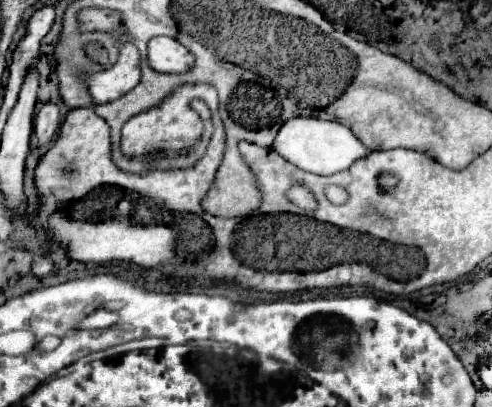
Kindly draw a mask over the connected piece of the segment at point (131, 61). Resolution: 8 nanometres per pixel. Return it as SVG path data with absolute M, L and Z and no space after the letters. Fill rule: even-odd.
M122 37L122 41L124 41L124 45L120 51L120 59L116 61L114 67L110 67L108 71L92 73L92 77L96 77L92 81L90 81L90 75L86 75L90 93L96 103L114 101L122 95L126 95L140 79L138 51L128 37Z

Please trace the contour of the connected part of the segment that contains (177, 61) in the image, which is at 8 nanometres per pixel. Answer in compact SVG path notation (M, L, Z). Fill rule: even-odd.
M154 37L148 43L148 65L156 73L190 71L194 67L194 55L172 37Z

